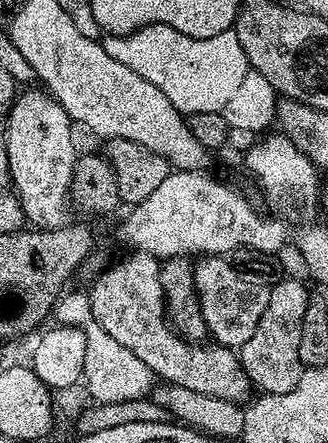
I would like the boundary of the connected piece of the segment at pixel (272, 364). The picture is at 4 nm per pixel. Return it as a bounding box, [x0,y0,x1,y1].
[240,276,311,394]

